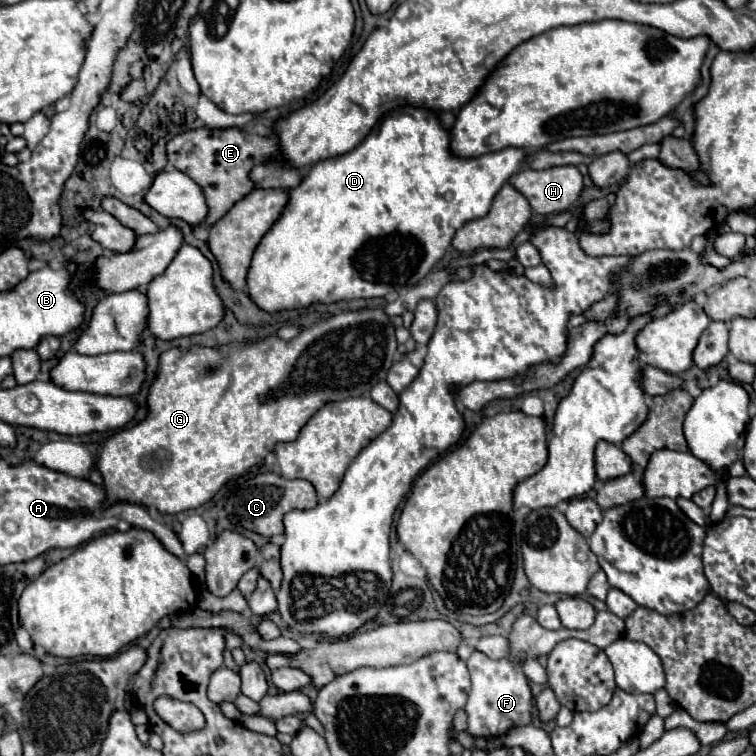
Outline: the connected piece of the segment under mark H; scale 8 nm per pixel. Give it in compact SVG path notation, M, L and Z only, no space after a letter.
M555 166L555 168L547 168L547 170L523 168L521 172L517 172L509 178L509 184L527 198L527 202L531 204L535 214L551 216L551 214L559 214L559 212L565 212L565 210L571 210L577 206L577 198L583 188L583 176L575 166Z

